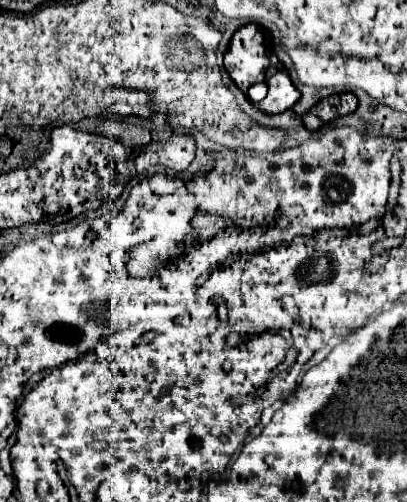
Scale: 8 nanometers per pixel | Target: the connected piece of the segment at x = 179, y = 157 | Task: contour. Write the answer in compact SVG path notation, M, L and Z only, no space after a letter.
M178 135L164 145L154 145L154 153L156 161L162 163L164 167L170 167L174 171L184 171L194 161L196 145L190 137Z

